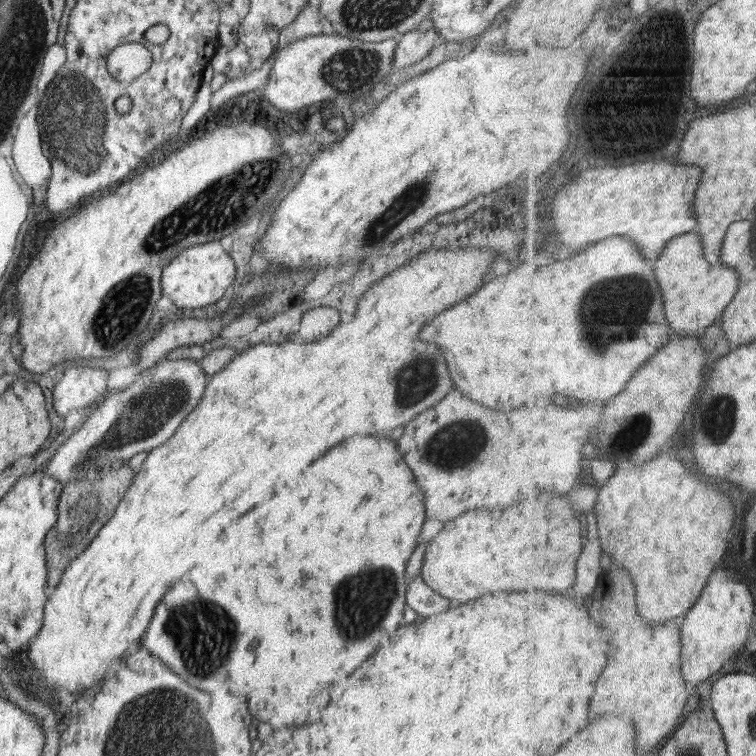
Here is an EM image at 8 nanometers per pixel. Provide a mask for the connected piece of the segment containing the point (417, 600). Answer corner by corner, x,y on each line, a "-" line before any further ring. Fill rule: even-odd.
417,575
414,579
406,578
406,604
415,610
421,618
430,615
438,615
448,609
450,600
444,598
441,594
434,592
421,578

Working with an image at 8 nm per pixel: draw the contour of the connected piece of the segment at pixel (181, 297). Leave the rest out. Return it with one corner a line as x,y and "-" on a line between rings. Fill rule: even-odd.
220,241
205,242
180,251
161,274
162,295
168,296
180,308
202,308
224,299
230,292
236,267

